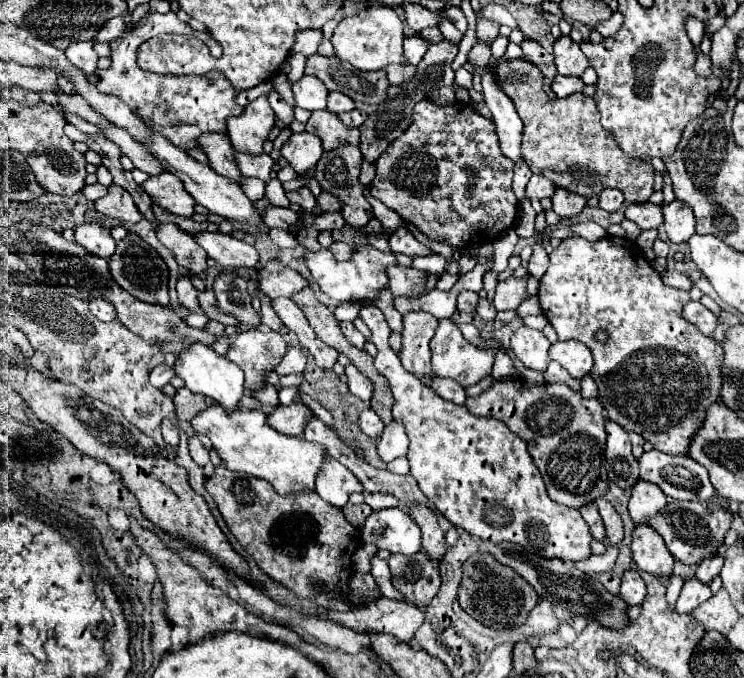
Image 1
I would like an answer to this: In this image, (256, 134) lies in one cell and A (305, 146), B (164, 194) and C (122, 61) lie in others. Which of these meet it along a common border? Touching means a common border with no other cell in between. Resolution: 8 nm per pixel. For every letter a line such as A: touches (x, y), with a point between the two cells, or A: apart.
A: apart
B: apart
C: touches (233, 116)

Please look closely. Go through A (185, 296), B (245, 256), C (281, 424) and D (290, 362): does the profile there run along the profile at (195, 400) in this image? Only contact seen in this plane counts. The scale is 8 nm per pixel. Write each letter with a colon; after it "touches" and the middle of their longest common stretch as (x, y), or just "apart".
A: apart
B: apart
C: apart
D: apart

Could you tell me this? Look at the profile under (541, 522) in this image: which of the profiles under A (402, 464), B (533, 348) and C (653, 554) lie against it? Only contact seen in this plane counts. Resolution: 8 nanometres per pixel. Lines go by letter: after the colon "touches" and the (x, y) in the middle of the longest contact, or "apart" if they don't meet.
A: touches (408, 464)
B: apart
C: apart

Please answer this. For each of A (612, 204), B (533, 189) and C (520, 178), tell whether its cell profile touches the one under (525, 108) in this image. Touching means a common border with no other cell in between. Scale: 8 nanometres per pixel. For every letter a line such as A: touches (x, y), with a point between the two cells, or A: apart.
A: touches (618, 190)
B: touches (546, 177)
C: touches (528, 166)

